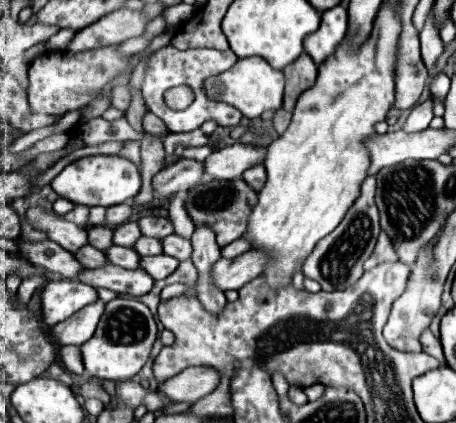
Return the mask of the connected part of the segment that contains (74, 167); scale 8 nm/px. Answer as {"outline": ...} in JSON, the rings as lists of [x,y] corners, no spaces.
{"outline":[[[88,156],[68,164],[52,182],[54,192],[74,204],[84,206],[114,206],[134,198],[140,190],[140,172],[138,168],[120,156]]]}

